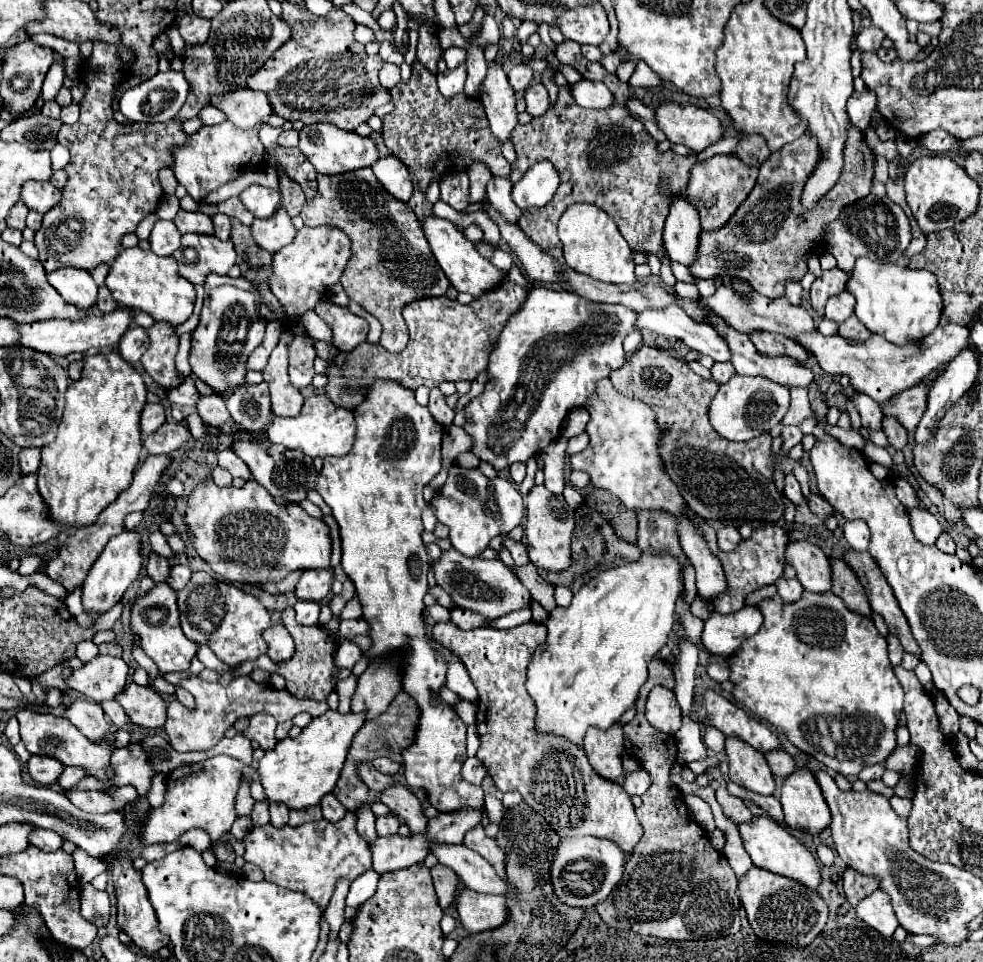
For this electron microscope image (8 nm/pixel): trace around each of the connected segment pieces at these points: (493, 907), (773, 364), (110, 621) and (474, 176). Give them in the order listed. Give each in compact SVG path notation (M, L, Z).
M462 889L456 907L460 923L468 933L496 929L506 919L504 895L490 895L490 893L476 893L472 889Z
M696 299L696 305L698 309L702 311L704 319L708 321L708 325L712 325L722 337L724 341L728 343L728 349L730 349L730 363L734 365L734 369L740 373L740 375L762 375L762 377L768 377L772 379L774 383L780 383L780 385L786 385L786 387L804 387L804 389L810 389L812 381L814 381L814 373L810 367L806 367L804 363L800 363L798 359L792 359L792 357L770 357L770 355L762 355L750 341L750 337L746 333L740 333L736 331L732 325L728 325L722 317L718 317L718 313L714 313L708 305L704 305L700 299Z
M118 601L108 613L104 613L100 619L98 619L98 623L96 623L96 631L104 631L104 629L110 629L112 625L114 625L114 621L122 615L122 609L124 609L124 603L122 601Z
M474 161L474 163L468 167L468 177L470 177L470 201L472 201L472 203L484 201L486 183L488 183L490 177L492 177L488 165L484 165L484 163L480 163L480 161Z

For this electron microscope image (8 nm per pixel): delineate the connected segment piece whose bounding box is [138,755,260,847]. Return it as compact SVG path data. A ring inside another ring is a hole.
M216 755L202 763L184 765L168 773L166 777L166 793L164 793L164 805L152 807L146 813L146 819L140 825L138 841L142 847L156 845L156 843L172 843L188 829L204 829L212 843L218 843L224 833L230 831L232 823L236 821L234 811L234 799L240 789L240 785L258 781L258 769L252 765L238 761L228 755Z

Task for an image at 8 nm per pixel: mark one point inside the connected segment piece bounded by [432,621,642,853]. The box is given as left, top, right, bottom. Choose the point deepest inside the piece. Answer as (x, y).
(552, 774)

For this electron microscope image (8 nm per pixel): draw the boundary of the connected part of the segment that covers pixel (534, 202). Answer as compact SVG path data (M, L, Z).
M538 161L514 185L512 199L520 209L542 207L552 199L552 195L558 189L558 183L560 183L560 177L554 165L550 161Z

